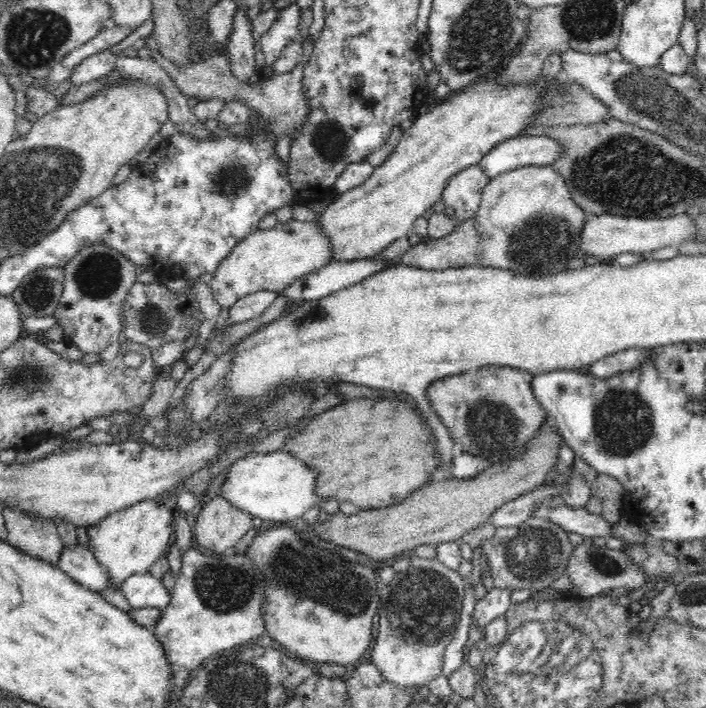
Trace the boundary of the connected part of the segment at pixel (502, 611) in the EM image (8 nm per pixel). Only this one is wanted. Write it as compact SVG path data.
M494 587L475 606L474 623L481 629L494 618L505 616L512 602L512 589Z

